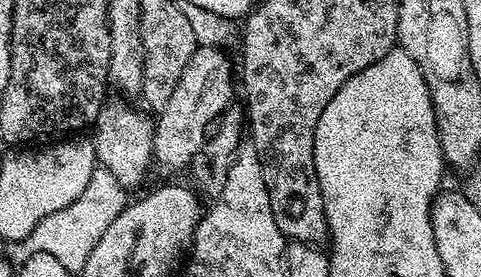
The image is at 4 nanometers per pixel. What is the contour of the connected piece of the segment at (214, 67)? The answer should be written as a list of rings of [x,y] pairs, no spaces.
[[[220,47],[197,48],[190,63],[186,63],[186,71],[182,71],[182,79],[178,79],[178,87],[174,87],[174,95],[170,95],[170,103],[159,110],[154,121],[156,131],[152,144],[152,156],[157,170],[165,169],[168,173],[176,173],[179,169],[187,170],[208,140],[214,122],[229,108],[228,100],[232,97],[232,65],[224,53],[227,52]]]

